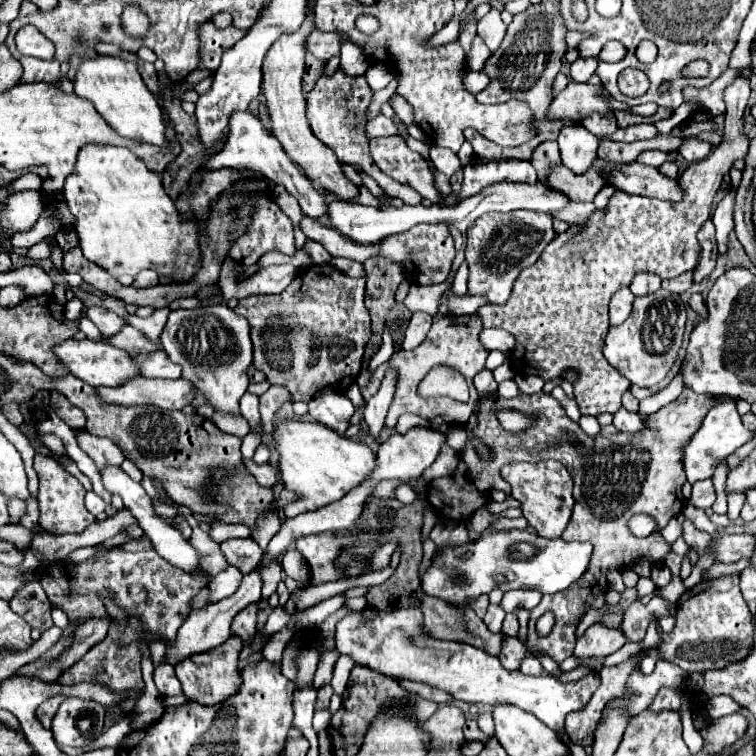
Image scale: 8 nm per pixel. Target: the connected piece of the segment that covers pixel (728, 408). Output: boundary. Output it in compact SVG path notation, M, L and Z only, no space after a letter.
M723 398L717 400L715 406L709 410L709 414L705 416L699 432L691 438L691 442L685 446L685 472L687 472L687 480L691 484L695 484L697 480L707 480L713 476L713 470L717 466L717 462L725 456L729 456L731 452L735 452L739 446L743 446L745 442L749 442L755 436L753 430L747 430L741 424L739 412L735 408L735 400L731 398Z

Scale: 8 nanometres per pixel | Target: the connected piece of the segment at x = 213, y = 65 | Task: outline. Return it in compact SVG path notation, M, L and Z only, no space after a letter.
M205 22L199 30L199 36L201 36L201 68L217 70L223 52L229 50L231 46L235 46L235 42L239 42L243 38L243 34L247 34L247 30L239 30L235 26L217 28L215 24Z

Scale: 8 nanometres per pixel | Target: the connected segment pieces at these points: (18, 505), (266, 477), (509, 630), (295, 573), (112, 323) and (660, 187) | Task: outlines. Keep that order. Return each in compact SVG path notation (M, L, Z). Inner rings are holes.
M11 500L9 502L9 516L11 524L21 524L21 518L27 514L27 504L21 500Z
M241 460L243 462L243 466L255 476L255 480L259 482L259 486L267 486L267 488L273 488L275 484L277 484L277 478L279 478L279 470L273 466L273 464L269 464L269 462L265 462L265 464L255 464L253 460Z
M507 613L502 625L502 631L507 634L507 636L517 636L519 627L517 616L513 613Z
M289 548L283 554L281 566L283 566L285 574L291 576L299 584L299 588L305 588L309 584L309 568L307 568L307 562L305 562L305 558L295 548Z
M91 306L87 310L87 318L101 330L101 334L105 338L115 336L123 328L123 324L125 324L125 320L119 318L115 312L109 312L109 310L99 308L99 306Z
M639 162L623 164L611 172L611 180L617 190L635 194L635 196L647 196L647 198L659 198L665 202L681 202L683 190L677 180L667 178L653 166L643 166Z

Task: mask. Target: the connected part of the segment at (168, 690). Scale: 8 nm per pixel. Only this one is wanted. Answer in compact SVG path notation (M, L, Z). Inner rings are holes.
M162 664L154 669L153 680L161 696L177 696L181 694L181 684L175 676L174 667L170 664Z

